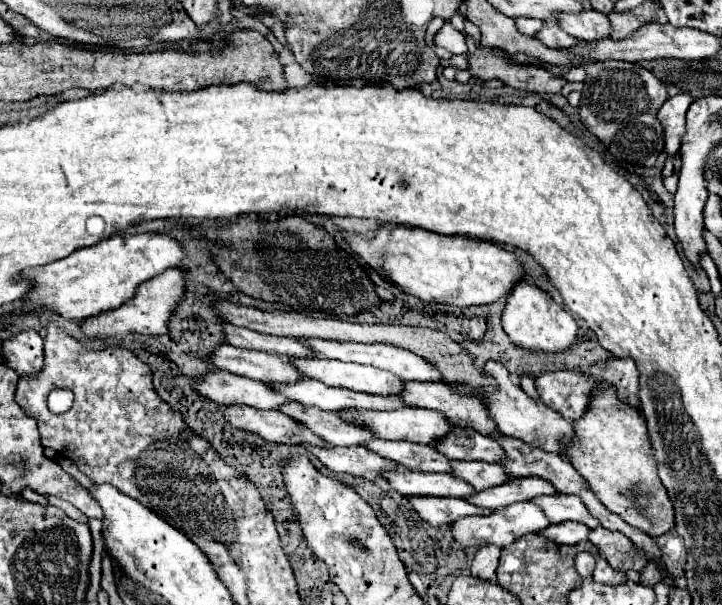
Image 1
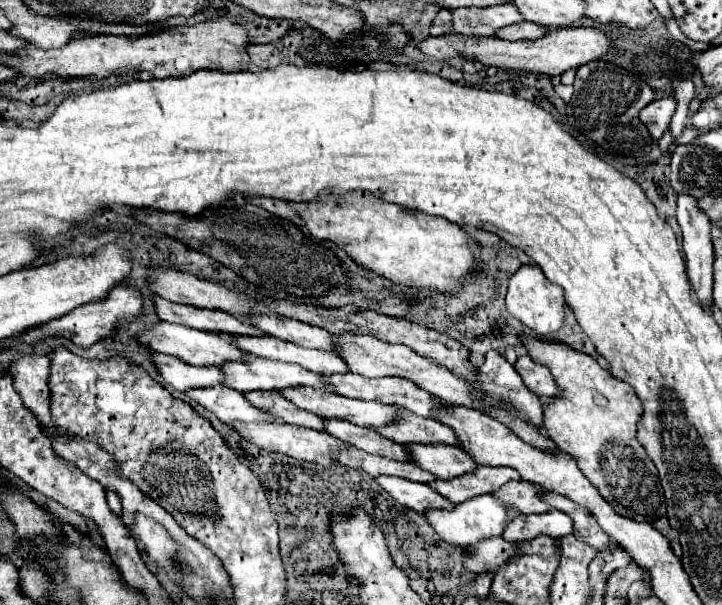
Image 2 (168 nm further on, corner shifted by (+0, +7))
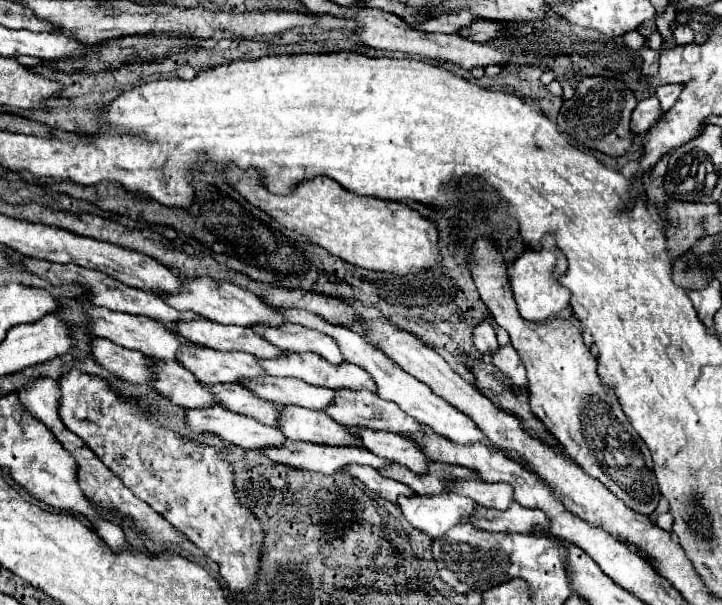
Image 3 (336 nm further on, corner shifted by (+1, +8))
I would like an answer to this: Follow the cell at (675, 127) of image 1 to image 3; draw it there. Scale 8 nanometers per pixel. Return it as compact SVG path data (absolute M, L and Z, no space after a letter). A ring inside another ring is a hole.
M649 96L637 104L631 114L631 132L645 134L661 118L661 108L657 96Z

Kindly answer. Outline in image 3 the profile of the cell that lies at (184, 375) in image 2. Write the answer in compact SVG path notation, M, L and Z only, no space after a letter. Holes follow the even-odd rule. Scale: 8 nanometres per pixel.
M93 338L89 346L93 360L115 378L131 384L145 384L153 380L153 370L141 352L117 346L105 338Z

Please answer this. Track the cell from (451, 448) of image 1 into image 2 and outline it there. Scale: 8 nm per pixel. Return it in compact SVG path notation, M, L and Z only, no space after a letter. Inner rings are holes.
M410 413L410 417L402 421L402 425L394 425L394 429L378 429L378 431L386 433L386 437L404 445L414 445L414 443L422 443L422 445L446 443L446 445L456 445L456 447L460 445L458 435L452 427L436 419L418 417L414 413Z

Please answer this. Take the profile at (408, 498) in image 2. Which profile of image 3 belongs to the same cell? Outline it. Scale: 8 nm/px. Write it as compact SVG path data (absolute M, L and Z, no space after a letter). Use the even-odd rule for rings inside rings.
M349 464L349 466L343 468L343 472L349 474L349 476L353 476L353 478L357 478L357 480L361 480L369 490L381 494L381 498L391 500L391 502L397 502L397 496L401 496L401 494L403 494L403 496L411 496L411 494L413 494L413 490L409 490L405 484L381 476L381 474L379 474L375 468L371 468L371 466Z

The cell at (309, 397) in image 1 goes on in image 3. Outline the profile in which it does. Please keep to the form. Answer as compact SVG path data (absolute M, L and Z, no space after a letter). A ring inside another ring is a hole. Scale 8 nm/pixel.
M183 344L177 350L177 362L185 366L203 384L237 382L239 378L261 376L261 368L253 354L221 352L205 346Z

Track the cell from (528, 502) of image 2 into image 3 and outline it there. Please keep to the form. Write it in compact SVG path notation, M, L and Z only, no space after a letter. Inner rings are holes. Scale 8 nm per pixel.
M453 480L447 484L449 492L471 498L475 504L485 508L505 510L513 502L513 490L505 482L481 482L481 480Z

